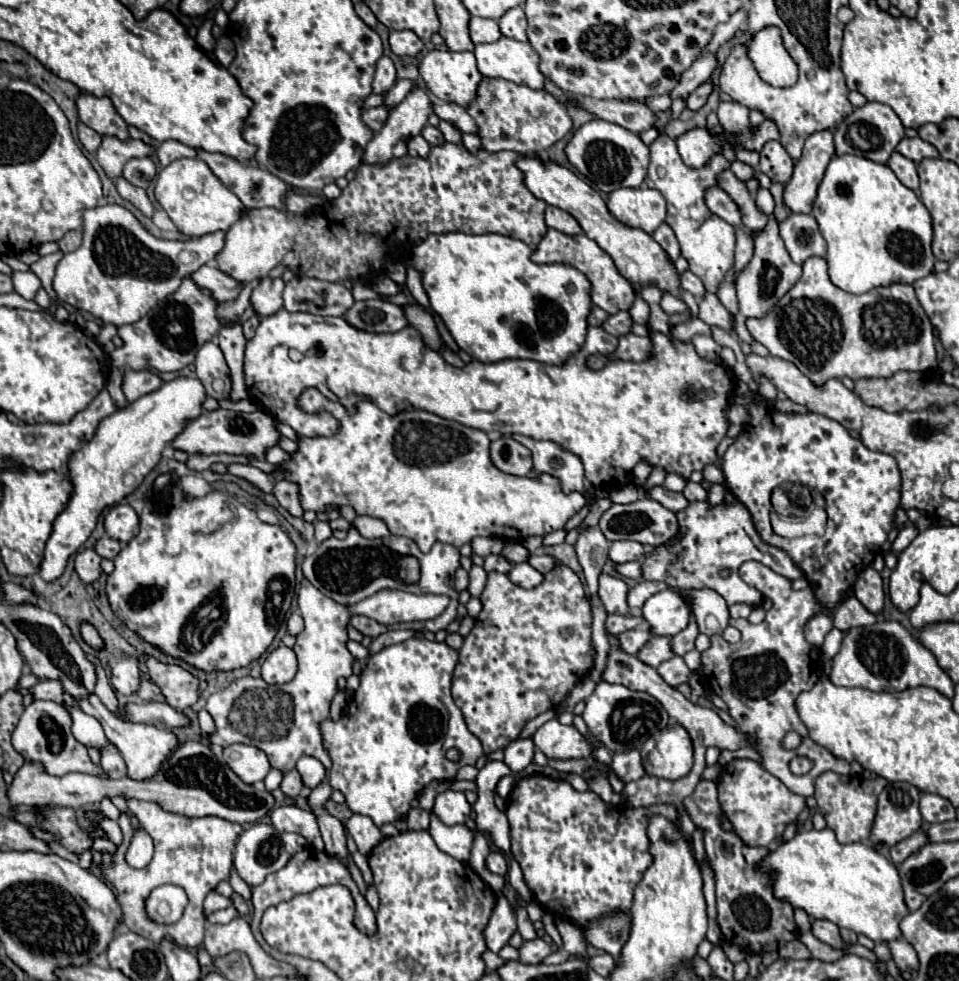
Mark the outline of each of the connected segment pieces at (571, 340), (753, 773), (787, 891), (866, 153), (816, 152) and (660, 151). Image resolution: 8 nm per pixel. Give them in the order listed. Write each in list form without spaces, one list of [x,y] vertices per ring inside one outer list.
[[[450,232],[450,234],[430,234],[420,246],[414,248],[412,258],[410,258],[410,266],[414,266],[416,270],[420,270],[422,276],[422,284],[424,290],[428,292],[432,310],[436,314],[440,314],[440,318],[444,320],[446,328],[450,330],[452,338],[456,340],[456,344],[468,352],[472,358],[480,360],[480,362],[500,362],[500,360],[508,360],[508,358],[528,358],[528,360],[536,360],[536,362],[544,362],[544,364],[554,364],[554,366],[562,366],[566,364],[566,360],[576,354],[586,338],[586,330],[588,328],[588,314],[590,314],[590,306],[592,306],[592,298],[590,298],[590,282],[586,280],[586,276],[582,272],[578,272],[576,268],[568,266],[568,264],[536,264],[530,260],[530,252],[534,252],[528,244],[524,244],[522,240],[510,238],[510,236],[500,236],[500,234],[480,234],[480,236],[470,236],[470,234],[462,234],[462,232]]]
[[[732,760],[724,766],[718,780],[718,798],[736,834],[750,846],[772,846],[784,834],[786,826],[806,808],[802,796],[790,792],[776,776],[754,760]]]
[[[802,830],[798,832],[790,842],[778,840],[778,848],[772,850],[764,860],[762,868],[766,872],[776,870],[776,884],[774,894],[782,900],[788,900],[794,908],[806,910],[812,918],[826,918],[834,922],[840,928],[850,928],[856,934],[864,934],[874,942],[890,942],[902,936],[898,924],[908,914],[904,892],[900,884],[900,876],[896,866],[878,850],[874,850],[870,844],[864,842],[852,842],[852,844],[840,844],[836,840],[836,834],[826,830]]]
[[[866,102],[864,106],[854,108],[854,112],[846,116],[846,120],[842,120],[842,124],[836,128],[836,156],[854,154],[886,164],[902,138],[904,138],[904,126],[898,120],[896,112],[886,104]]]
[[[834,130],[814,132],[814,136],[808,136],[802,150],[802,158],[796,164],[794,174],[784,190],[784,204],[792,212],[808,214],[812,210],[818,184],[832,158],[834,158]]]
[[[660,134],[654,144],[650,144],[650,166],[644,184],[648,188],[662,192],[662,196],[666,198],[668,202],[666,222],[676,232],[682,256],[688,260],[690,270],[704,282],[708,292],[718,290],[726,272],[734,264],[734,244],[736,244],[734,226],[710,214],[710,210],[704,204],[704,192],[710,186],[716,186],[716,176],[726,168],[730,168],[730,162],[722,154],[714,154],[710,166],[706,168],[700,170],[688,168],[678,154],[676,142],[664,134]]]

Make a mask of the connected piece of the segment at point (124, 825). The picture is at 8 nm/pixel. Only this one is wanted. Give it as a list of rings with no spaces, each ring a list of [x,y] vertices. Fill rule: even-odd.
[[[128,800],[128,806],[132,814],[138,818],[140,828],[146,830],[154,842],[154,856],[152,862],[146,868],[132,868],[126,864],[124,856],[132,842],[134,828],[126,814],[120,816],[118,824],[124,832],[124,842],[118,846],[118,852],[114,854],[114,866],[102,866],[104,876],[108,882],[116,888],[116,898],[124,910],[124,924],[128,930],[146,936],[152,942],[160,942],[162,938],[168,938],[184,948],[198,948],[204,940],[204,908],[202,902],[208,892],[216,888],[218,882],[230,880],[232,870],[232,850],[234,844],[242,832],[240,824],[216,818],[216,816],[204,816],[204,818],[188,818],[184,814],[166,812],[158,802],[144,802],[144,800]],[[162,884],[174,884],[186,890],[188,894],[188,906],[184,910],[184,916],[174,924],[154,924],[146,916],[146,896]]]

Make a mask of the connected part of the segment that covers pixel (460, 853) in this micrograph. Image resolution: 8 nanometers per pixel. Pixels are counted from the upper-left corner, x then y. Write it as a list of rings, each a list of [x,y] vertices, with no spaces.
[[[432,814],[428,832],[442,852],[450,854],[452,858],[456,858],[460,862],[466,862],[470,858],[470,848],[472,848],[476,832],[470,830],[468,826],[464,826],[464,824],[446,826]]]

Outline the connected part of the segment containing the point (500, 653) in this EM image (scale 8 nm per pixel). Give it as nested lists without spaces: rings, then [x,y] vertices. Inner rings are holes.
[[[556,562],[556,566],[544,574],[542,584],[532,590],[512,584],[506,574],[490,572],[480,600],[482,612],[478,614],[470,634],[464,638],[460,658],[452,674],[452,698],[462,710],[468,730],[480,738],[484,752],[492,754],[516,740],[528,720],[546,712],[546,698],[550,708],[562,704],[566,694],[590,670],[594,658],[590,630],[592,614],[588,594],[580,578],[560,562]]]

